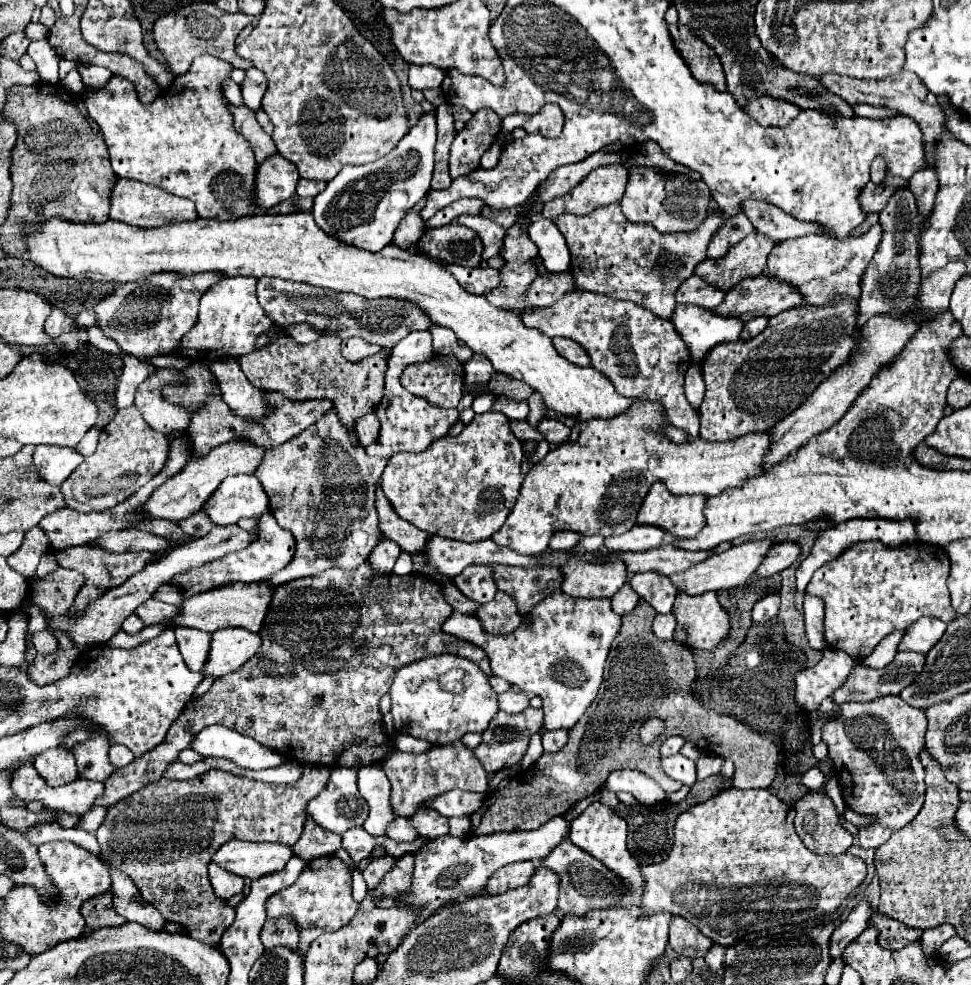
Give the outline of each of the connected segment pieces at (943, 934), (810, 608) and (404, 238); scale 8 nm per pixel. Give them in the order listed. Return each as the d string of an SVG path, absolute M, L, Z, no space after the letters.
M939 925L939 927L933 927L933 929L927 929L927 931L923 931L923 935L921 935L921 943L923 943L923 951L927 953L927 955L931 955L931 953L937 953L939 949L941 949L941 945L947 941L947 939L951 939L955 935L955 929L951 927L951 925Z
M805 595L803 601L803 613L805 613L805 635L813 649L825 649L823 643L823 603L815 599L813 595Z
M425 197L415 203L415 207L411 207L411 211L407 211L403 223L399 223L399 227L395 229L395 235L393 235L393 245L401 247L401 249L413 249L415 243L419 241L419 237L423 235L425 231L425 223L419 219L419 209L425 205Z

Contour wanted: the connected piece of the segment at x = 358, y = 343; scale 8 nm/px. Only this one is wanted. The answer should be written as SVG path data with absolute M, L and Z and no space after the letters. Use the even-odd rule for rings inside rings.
M343 339L343 343L341 343L341 353L351 363L357 363L369 355L379 353L379 351L381 351L381 347L375 347L371 343L363 343L363 339Z

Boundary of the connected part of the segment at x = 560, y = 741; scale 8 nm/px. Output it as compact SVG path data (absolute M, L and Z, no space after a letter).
M559 729L559 731L545 731L543 733L543 749L545 753L555 753L561 747L565 747L567 743L567 731Z

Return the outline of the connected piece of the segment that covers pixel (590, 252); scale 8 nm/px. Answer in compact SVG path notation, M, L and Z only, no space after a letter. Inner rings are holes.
M619 203L601 207L591 215L561 215L555 219L571 249L571 273L579 289L603 293L611 299L633 301L661 319L671 319L675 311L675 291L689 279L695 267L707 259L707 245L725 225L725 217L707 213L703 223L691 233L659 235L651 225L631 225L623 219Z

